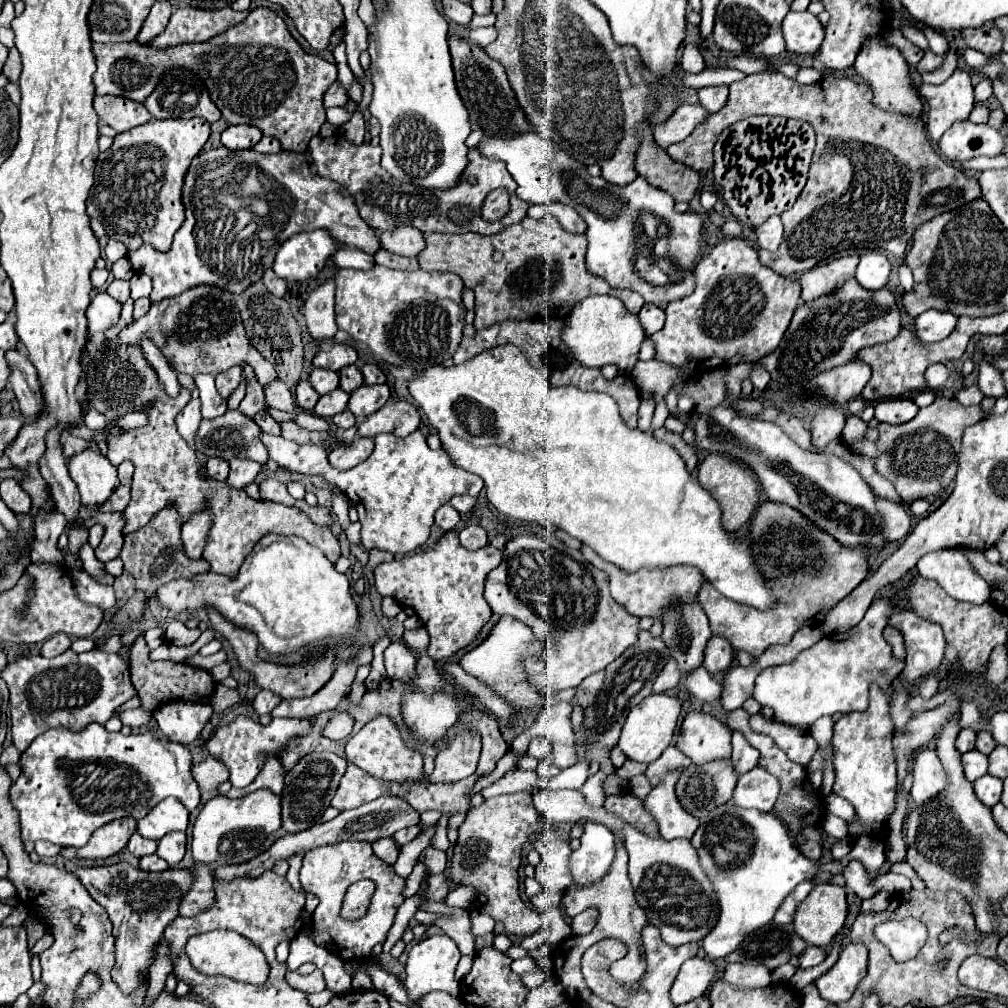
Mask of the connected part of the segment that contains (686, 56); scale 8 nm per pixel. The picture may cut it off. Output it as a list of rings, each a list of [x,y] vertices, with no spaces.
[[[691,42],[691,44],[685,44],[683,46],[683,54],[681,54],[681,68],[685,72],[701,72],[705,68],[705,62],[703,62],[703,56],[699,52],[699,48]]]

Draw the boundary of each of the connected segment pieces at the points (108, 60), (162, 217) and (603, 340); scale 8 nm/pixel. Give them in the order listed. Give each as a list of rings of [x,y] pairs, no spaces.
[[[271,8],[251,10],[243,22],[207,42],[169,48],[139,42],[95,44],[93,52],[97,58],[97,72],[93,74],[97,94],[145,102],[167,70],[187,68],[205,84],[209,98],[229,124],[257,126],[265,136],[275,136],[283,150],[297,152],[305,152],[309,140],[319,134],[325,122],[323,94],[337,80],[337,66],[305,52],[287,30],[285,20]]]
[[[175,118],[175,120],[151,120],[147,124],[135,126],[123,134],[115,136],[109,152],[99,154],[95,168],[95,184],[87,196],[87,214],[99,218],[105,224],[107,236],[123,242],[127,250],[139,248],[143,242],[153,244],[157,250],[165,252],[171,248],[173,234],[183,224],[183,202],[181,184],[191,160],[201,152],[209,138],[209,122],[201,118]]]
[[[613,296],[585,298],[581,304],[577,304],[577,308],[573,308],[565,324],[567,324],[563,332],[565,344],[571,348],[573,356],[589,368],[603,368],[607,364],[613,364],[619,368],[619,372],[629,374],[637,364],[639,348],[647,338],[645,330],[641,328],[639,316],[627,312],[621,300]]]

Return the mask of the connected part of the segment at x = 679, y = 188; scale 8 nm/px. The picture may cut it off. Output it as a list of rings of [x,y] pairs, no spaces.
[[[641,124],[641,146],[637,150],[637,172],[649,180],[649,184],[667,190],[677,202],[689,202],[697,194],[699,174],[669,158],[669,154],[653,144],[649,124]]]

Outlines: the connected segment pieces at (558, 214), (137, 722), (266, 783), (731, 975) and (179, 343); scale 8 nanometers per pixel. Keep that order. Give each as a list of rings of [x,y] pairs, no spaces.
[[[553,202],[553,204],[549,204],[549,210],[565,230],[569,230],[569,232],[585,232],[585,222],[577,214],[575,208],[571,208],[567,204],[561,204],[561,202]]]
[[[135,708],[135,710],[125,710],[121,712],[119,720],[125,724],[125,726],[131,726],[131,728],[141,728],[143,724],[147,724],[151,720],[149,712],[141,710],[141,708]]]
[[[269,758],[267,764],[265,764],[265,768],[263,768],[263,772],[261,772],[261,776],[257,776],[257,780],[254,780],[253,784],[249,784],[249,786],[243,789],[232,787],[227,793],[222,794],[228,798],[235,799],[260,788],[269,788],[271,792],[279,794],[281,788],[283,788],[283,776],[285,776],[283,764],[277,758]]]
[[[727,964],[723,978],[737,988],[763,988],[771,984],[771,970],[763,964]]]
[[[197,286],[189,292],[183,292],[175,298],[165,298],[157,304],[151,304],[149,312],[127,324],[119,332],[119,340],[123,344],[141,346],[141,340],[149,338],[163,354],[173,372],[181,372],[187,376],[195,374],[221,374],[231,366],[241,366],[243,362],[251,364],[259,382],[267,384],[277,376],[273,372],[273,364],[269,364],[253,344],[249,344],[249,336],[243,328],[241,316],[237,312],[235,300],[229,292],[213,286]]]

